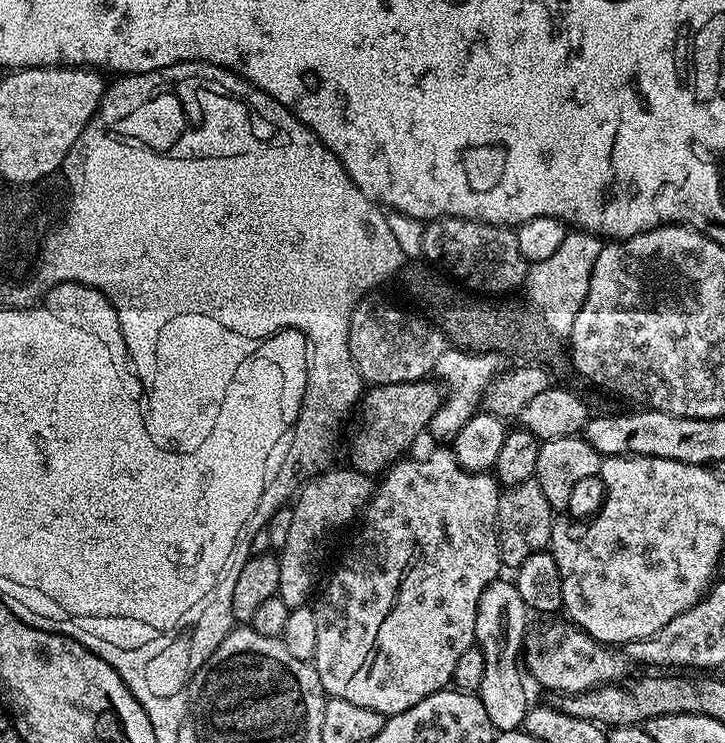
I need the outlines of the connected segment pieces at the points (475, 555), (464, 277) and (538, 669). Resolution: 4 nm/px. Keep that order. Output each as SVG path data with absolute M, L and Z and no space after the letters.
M451 447L436 448L429 456L421 460L401 458L387 469L384 481L375 485L372 499L364 507L359 517L360 529L352 540L352 549L345 554L340 565L328 580L328 585L319 593L314 604L314 618L318 618L318 650L315 665L318 678L322 682L325 693L329 697L346 698L346 702L354 702L358 706L366 706L366 710L378 710L384 717L397 716L410 706L418 706L422 698L447 689L452 684L454 666L458 658L466 654L476 643L474 622L478 614L478 600L482 598L482 590L490 586L502 572L500 563L500 547L496 537L496 519L498 518L498 502L502 491L495 475L488 472L467 472L456 461Z
M442 216L431 221L424 230L423 259L447 274L453 281L459 282L465 289L476 294L512 294L516 287L525 283L528 261L522 258L518 250L518 238L511 227L499 224L484 224L480 220L463 220L461 216Z
M548 622L531 627L525 636L522 658L525 669L549 692L554 694L582 693L592 688L617 683L628 667L627 657L615 649L593 639L576 625L562 622Z

